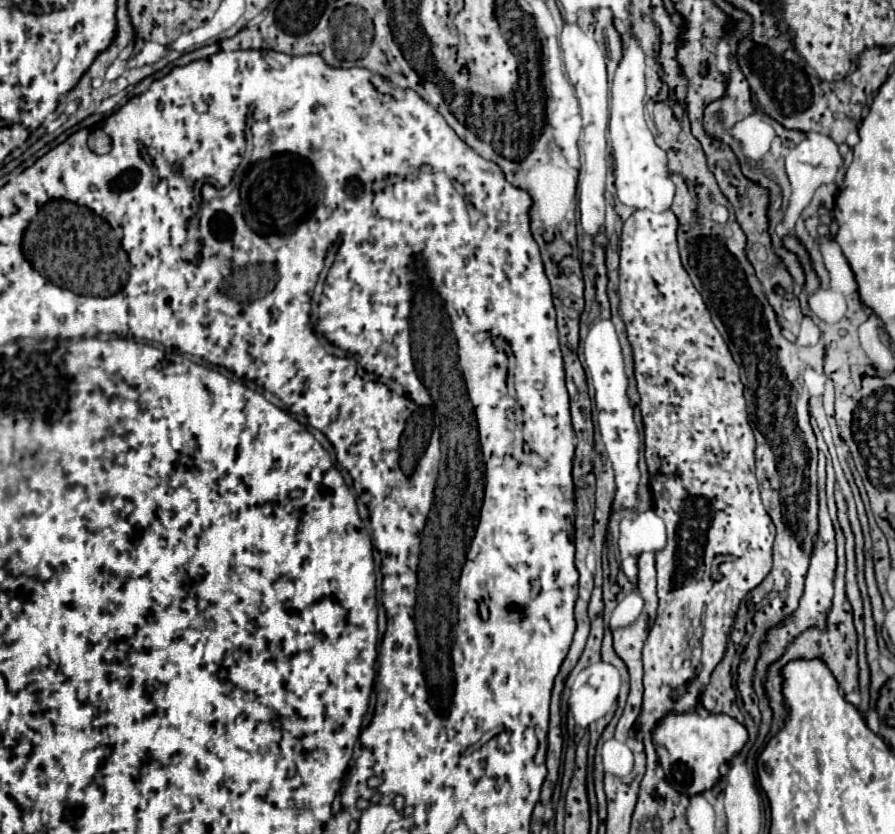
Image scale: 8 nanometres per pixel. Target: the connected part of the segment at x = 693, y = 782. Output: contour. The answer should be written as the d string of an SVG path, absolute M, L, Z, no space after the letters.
M696 711L666 715L652 731L652 743L658 753L658 761L666 773L666 781L678 793L692 797L710 789L720 777L720 765L726 763L730 757L740 753L744 743L748 741L748 731L728 715L714 715L708 717L698 715Z

